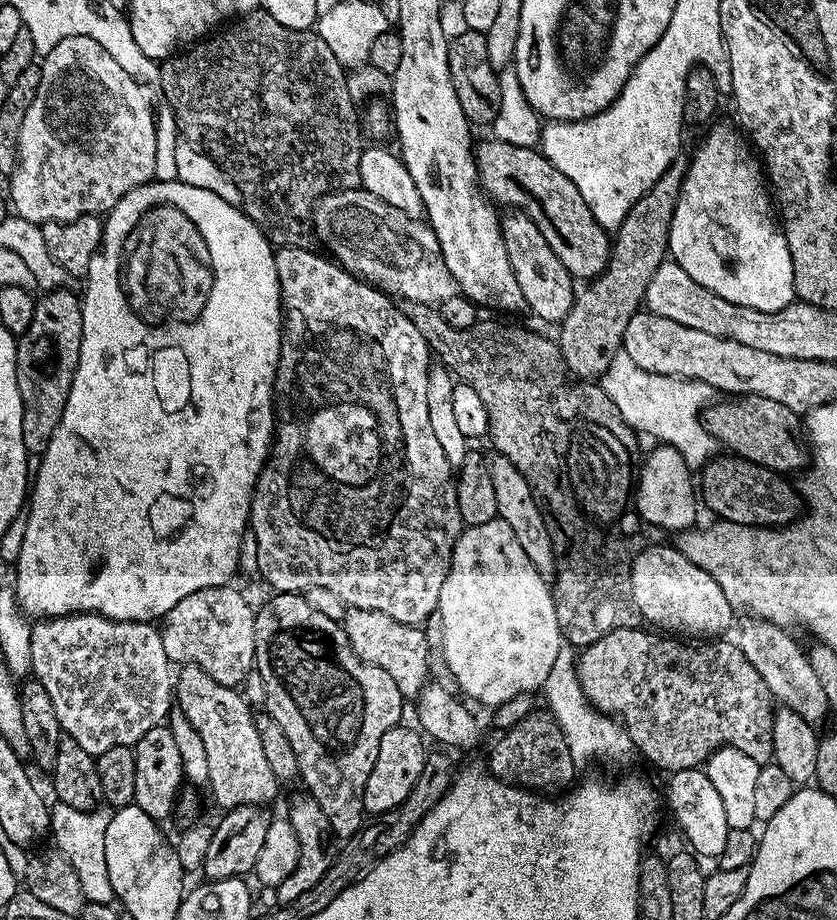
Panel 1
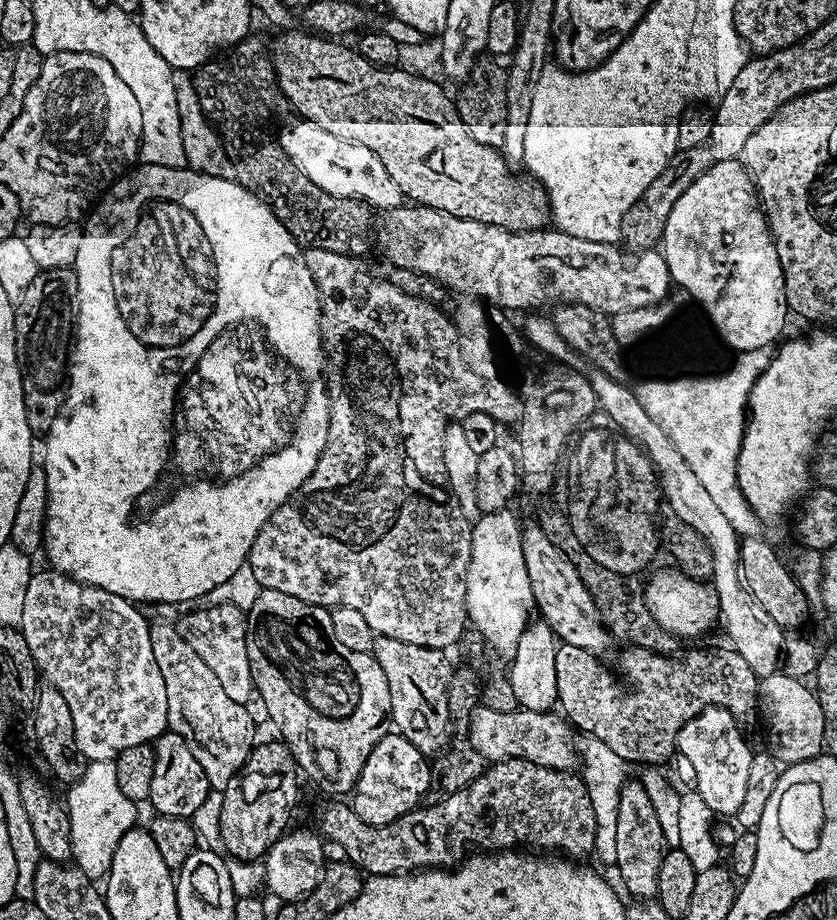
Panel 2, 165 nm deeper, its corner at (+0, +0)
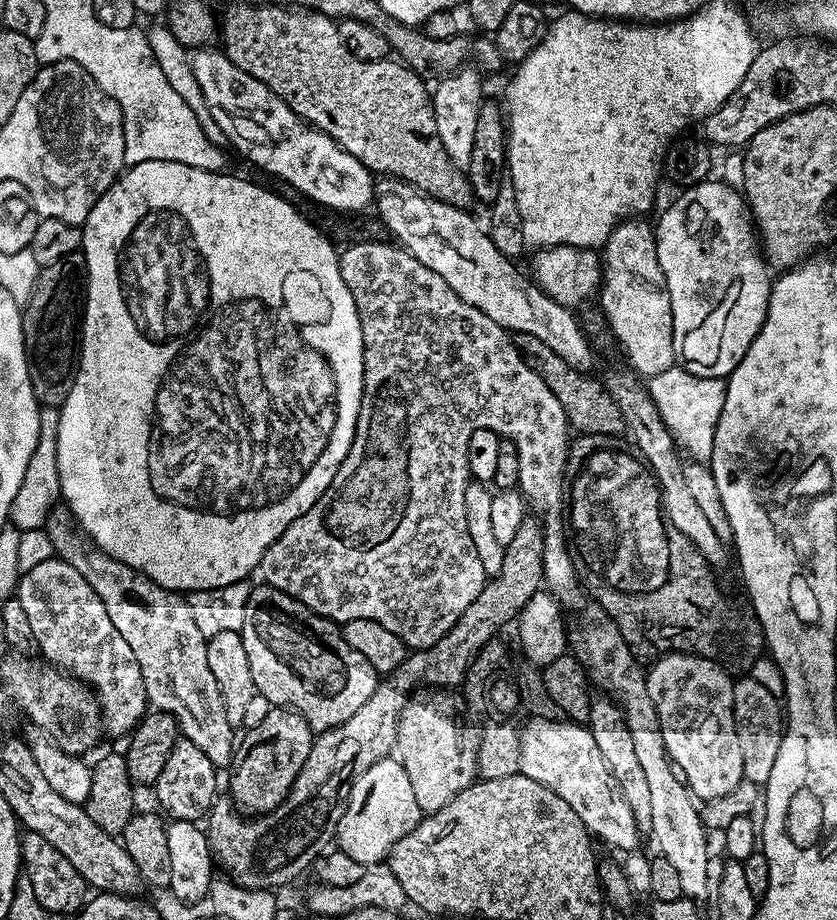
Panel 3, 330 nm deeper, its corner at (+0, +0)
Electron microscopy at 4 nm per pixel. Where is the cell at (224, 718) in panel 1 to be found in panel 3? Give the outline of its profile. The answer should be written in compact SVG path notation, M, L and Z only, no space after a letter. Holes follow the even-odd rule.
M66 506L52 509L46 529L55 555L74 566L74 570L90 582L90 590L102 598L110 622L114 622L118 634L122 634L130 650L134 650L149 705L155 711L174 717L179 735L194 742L212 764L223 766L227 760L229 763L234 756L234 726L226 718L222 694L206 658L208 641L198 630L187 599L103 552Z

